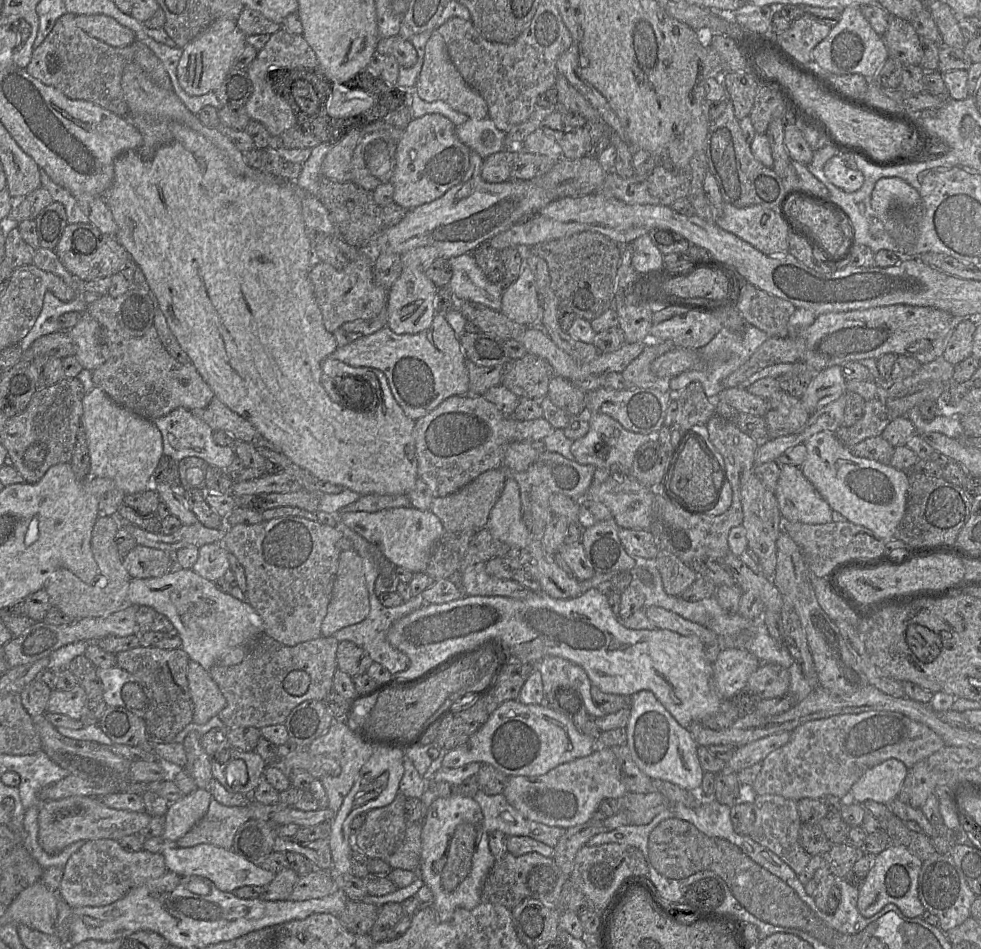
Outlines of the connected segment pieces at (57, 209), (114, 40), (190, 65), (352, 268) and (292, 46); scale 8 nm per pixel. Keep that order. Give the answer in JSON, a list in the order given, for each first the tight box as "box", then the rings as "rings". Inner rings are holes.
[{"box":[35,202,68,250],"rings":[[[52,202],[40,211],[35,223],[40,247],[54,250],[68,225],[64,206]]]},{"box":[75,15,136,47],"rings":[[[76,15],[75,21],[88,35],[113,47],[129,46],[136,40],[133,31],[106,15]]]},{"box":[177,19,247,96],"rings":[[[219,19],[202,31],[182,51],[177,66],[180,86],[190,96],[214,92],[233,68],[236,58],[247,45],[247,36],[238,28],[236,21]]]},{"box":[309,250,388,332],"rings":[[[360,250],[357,259],[340,270],[324,262],[314,262],[309,279],[328,332],[335,332],[346,322],[374,318],[386,308],[388,290],[374,282],[373,264],[374,256],[370,251],[363,250]]]},{"box":[244,27,318,136],"rings":[[[281,27],[270,36],[263,49],[258,51],[256,58],[247,67],[246,71],[253,86],[253,92],[244,104],[251,120],[260,122],[271,136],[280,136],[284,131],[295,127],[296,117],[289,103],[275,90],[277,70],[315,70],[318,68],[318,59],[303,35],[292,34]]]}]

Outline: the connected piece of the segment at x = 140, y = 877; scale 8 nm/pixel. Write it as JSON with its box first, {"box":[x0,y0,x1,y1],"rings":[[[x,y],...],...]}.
{"box":[58,839,167,909],"rings":[[[112,839],[89,840],[68,859],[58,896],[72,909],[106,906],[123,898],[133,888],[167,872],[162,854],[146,850],[127,852]]]}

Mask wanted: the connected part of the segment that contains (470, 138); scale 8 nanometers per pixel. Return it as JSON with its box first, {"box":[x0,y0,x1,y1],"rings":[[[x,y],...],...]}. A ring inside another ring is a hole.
{"box":[455,117,506,160],"rings":[[[489,117],[484,119],[469,118],[464,124],[456,126],[455,131],[459,140],[467,145],[471,151],[477,152],[483,160],[506,148],[506,133],[499,130]],[[484,131],[491,131],[494,134],[493,145],[484,145],[482,140]]]}

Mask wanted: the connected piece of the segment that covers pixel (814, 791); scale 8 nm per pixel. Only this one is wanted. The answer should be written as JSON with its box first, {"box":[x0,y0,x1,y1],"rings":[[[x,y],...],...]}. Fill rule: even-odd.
{"box":[751,711,944,801],"rings":[[[868,711],[835,715],[808,721],[792,730],[789,741],[764,758],[760,773],[751,787],[755,795],[778,795],[794,801],[803,798],[821,800],[826,796],[847,800],[853,784],[870,768],[888,759],[897,759],[910,769],[944,746],[944,741],[930,728],[897,712]]]}

